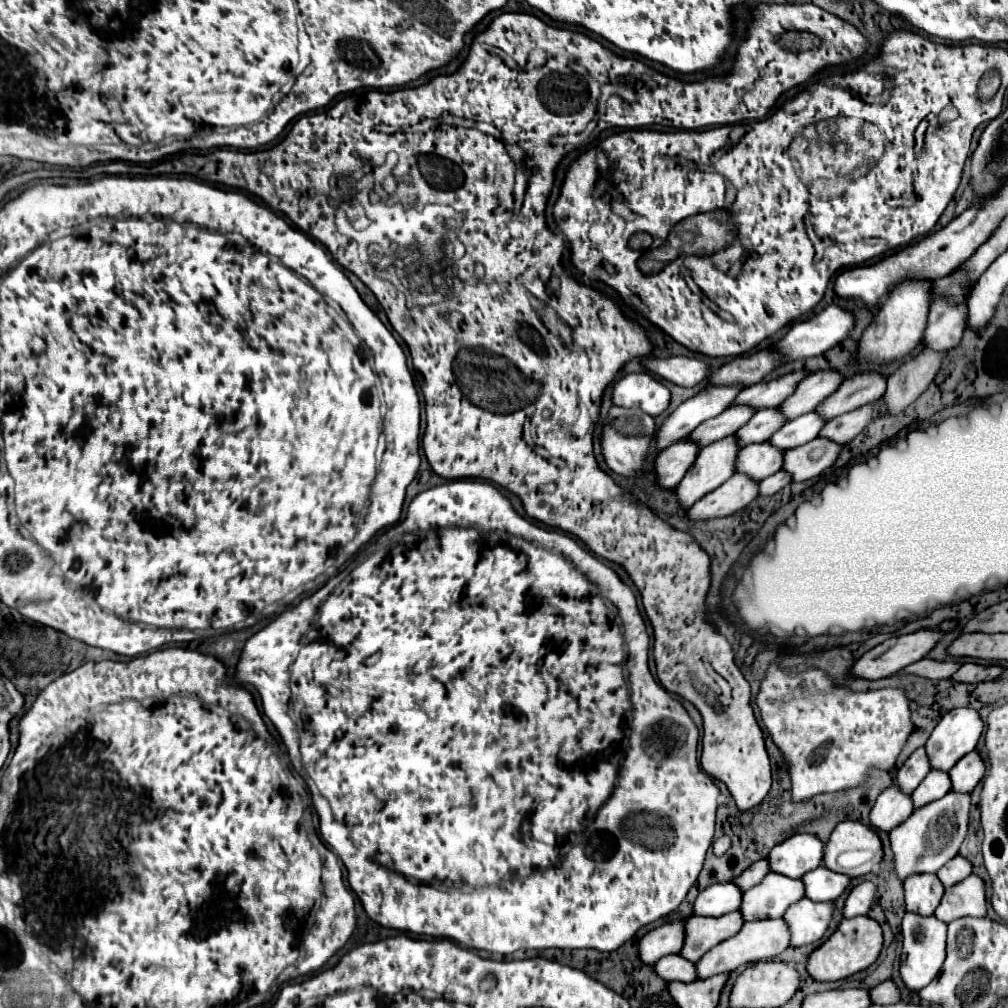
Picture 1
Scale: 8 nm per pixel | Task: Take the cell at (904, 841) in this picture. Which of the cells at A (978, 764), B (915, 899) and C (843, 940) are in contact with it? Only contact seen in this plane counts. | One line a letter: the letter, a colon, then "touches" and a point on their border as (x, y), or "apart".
A: touches (960, 792)
B: touches (919, 872)
C: apart

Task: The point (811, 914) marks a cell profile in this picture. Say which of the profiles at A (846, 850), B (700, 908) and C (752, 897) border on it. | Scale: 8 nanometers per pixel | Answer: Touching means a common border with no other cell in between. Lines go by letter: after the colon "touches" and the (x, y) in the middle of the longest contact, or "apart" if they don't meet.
A: apart
B: apart
C: touches (791, 905)

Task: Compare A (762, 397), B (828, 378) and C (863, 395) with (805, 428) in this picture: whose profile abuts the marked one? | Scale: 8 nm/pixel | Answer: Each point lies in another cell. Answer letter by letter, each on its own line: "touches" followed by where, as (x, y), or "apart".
A: apart
B: touches (800, 415)
C: touches (820, 415)

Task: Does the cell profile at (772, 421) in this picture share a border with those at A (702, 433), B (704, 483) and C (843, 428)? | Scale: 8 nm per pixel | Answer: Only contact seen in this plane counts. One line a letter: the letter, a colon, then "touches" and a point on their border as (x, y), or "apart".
A: touches (745, 422)
B: touches (736, 441)
C: apart

